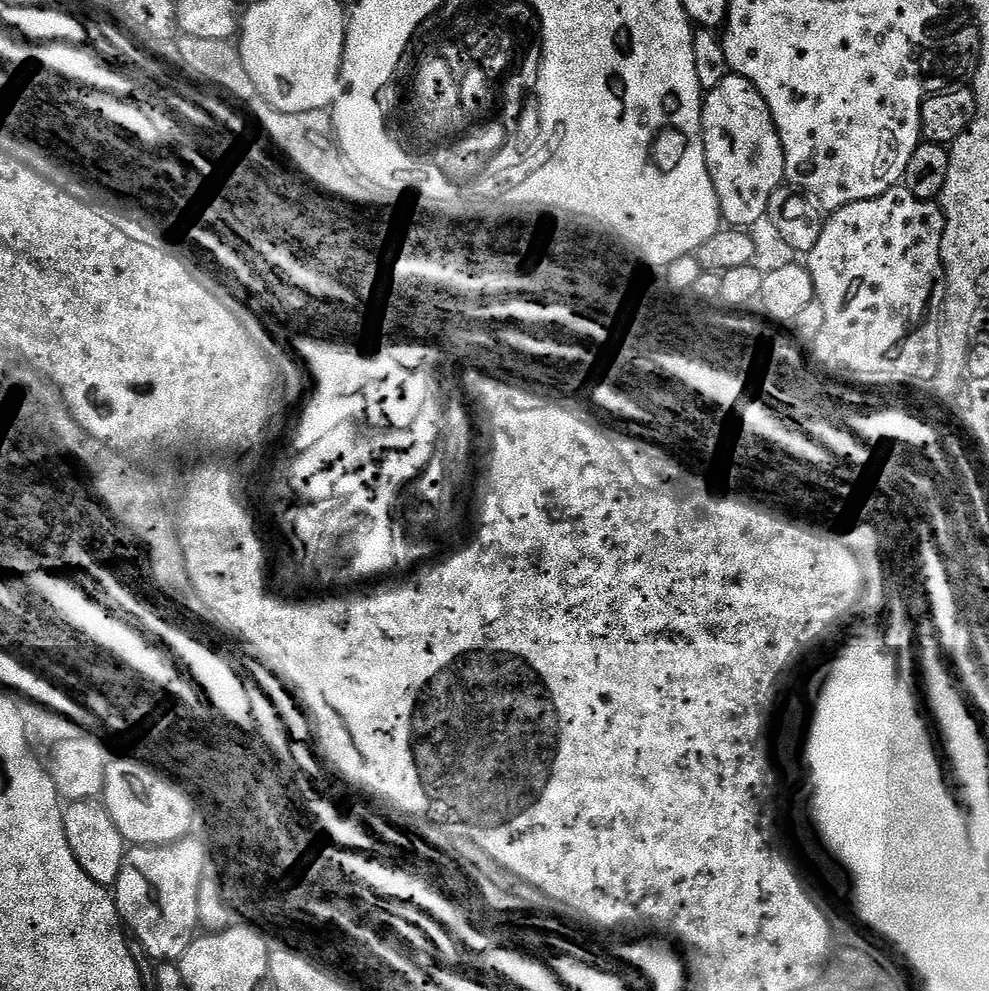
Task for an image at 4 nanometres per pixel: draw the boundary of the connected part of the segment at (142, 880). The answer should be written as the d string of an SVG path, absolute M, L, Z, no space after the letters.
M185 838L174 844L132 846L124 853L122 874L114 886L116 908L131 935L156 959L176 962L192 945L200 928L198 890L206 878L208 852L200 840Z

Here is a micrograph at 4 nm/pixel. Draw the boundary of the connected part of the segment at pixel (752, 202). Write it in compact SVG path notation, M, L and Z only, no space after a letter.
M729 74L722 78L722 82L718 82L718 86L707 89L703 97L700 133L704 135L706 166L710 170L710 178L718 194L718 206L723 223L733 228L751 229L751 224L763 221L767 217L774 190L778 190L785 183L782 138L770 114L770 106L746 77Z

